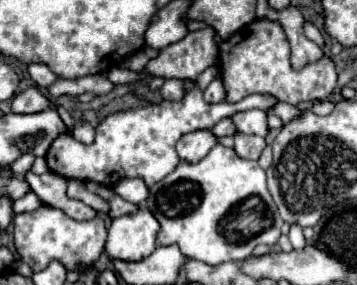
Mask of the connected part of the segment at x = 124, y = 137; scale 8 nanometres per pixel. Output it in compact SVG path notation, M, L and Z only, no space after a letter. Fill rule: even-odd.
M194 86L182 100L168 102L162 100L158 104L138 106L130 110L120 110L106 116L96 126L96 138L92 144L76 142L68 132L62 132L50 146L46 154L48 168L54 174L64 178L84 180L84 182L98 182L102 186L116 186L124 178L140 178L148 188L168 176L176 164L180 162L176 154L176 142L194 130L212 128L226 116L234 116L236 112L260 108L270 110L278 100L270 94L248 94L240 102L218 102L208 104L202 98L202 90Z

